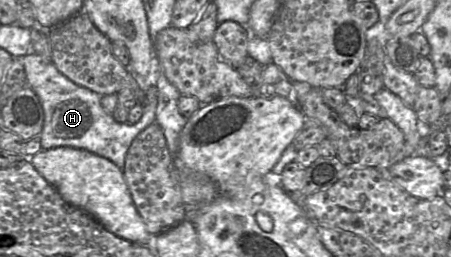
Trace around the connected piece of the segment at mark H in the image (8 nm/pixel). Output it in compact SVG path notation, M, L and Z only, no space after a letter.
M153 45L153 57L152 57L151 62L150 62L149 76L148 77L141 77L139 75L133 74L134 79L139 84L140 88L145 92L143 115L142 115L141 119L135 124L128 124L128 123L121 124L121 123L116 122L114 120L114 118L112 117L112 115L107 113L104 110L104 108L102 107L101 95L99 95L99 94L97 94L97 93L95 93L95 92L93 92L93 91L91 91L85 87L82 87L82 86L79 86L79 85L73 83L67 77L65 77L62 73L60 73L52 62L48 63L48 62L43 61L43 59L39 55L37 55L35 53L28 53L27 55L25 55L21 58L21 63L23 64L24 71L26 74L27 86L29 86L35 92L35 94L38 96L40 103L42 105L42 108L44 110L43 128L42 128L41 134L39 136L40 141L41 141L41 148L43 150L48 150L48 149L52 149L52 148L56 148L56 147L73 147L76 149L86 150L86 151L91 152L95 155L98 155L100 157L103 157L103 158L110 160L112 163L114 163L118 168L120 168L122 170L124 167L124 162L125 162L127 151L128 151L131 143L135 139L135 137L137 137L137 135L140 132L142 132L145 128L150 126L156 120L156 108L157 108L157 104L158 104L158 91L157 91L156 83L157 83L157 79L160 75L160 72L162 72L162 69L161 69L161 64L159 62L159 59L156 55L156 52L154 51L154 45Z

